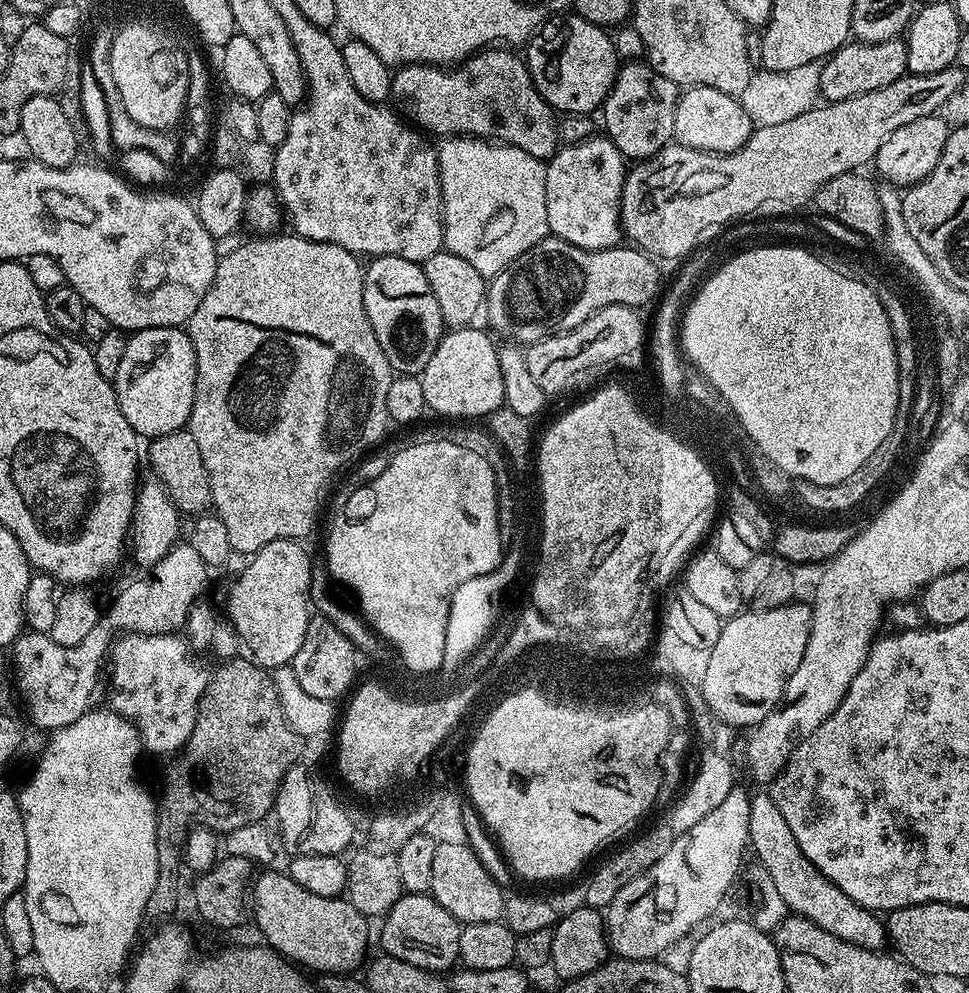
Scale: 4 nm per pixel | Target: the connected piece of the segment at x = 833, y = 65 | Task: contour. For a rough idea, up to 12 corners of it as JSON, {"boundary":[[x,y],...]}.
{"boundary":[[844,42],[819,67],[825,101],[882,90],[908,45]]}

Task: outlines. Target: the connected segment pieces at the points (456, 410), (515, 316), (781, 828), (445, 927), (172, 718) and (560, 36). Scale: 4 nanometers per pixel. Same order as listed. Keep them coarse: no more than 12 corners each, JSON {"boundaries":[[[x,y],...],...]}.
{"boundaries":[[[483,327],[445,331],[419,375],[437,417],[505,407]],[[553,235],[487,281],[487,327],[517,345],[662,288],[635,246]],[[769,793],[748,838],[788,910],[881,951],[887,927],[802,854]],[[430,894],[382,917],[383,955],[437,974],[459,961],[462,925]],[[183,635],[110,644],[111,711],[158,755],[194,730],[209,669]],[[552,14],[526,45],[557,113],[595,113],[616,81],[611,35]]]}

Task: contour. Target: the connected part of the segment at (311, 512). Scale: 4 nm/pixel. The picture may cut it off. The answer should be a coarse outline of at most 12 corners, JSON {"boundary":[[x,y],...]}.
{"boundary":[[260,234],[188,319],[233,553],[390,428],[357,253]]}

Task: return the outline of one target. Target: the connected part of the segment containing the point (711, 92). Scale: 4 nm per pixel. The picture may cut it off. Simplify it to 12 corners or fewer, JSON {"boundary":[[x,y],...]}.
{"boundary":[[687,87],[675,143],[736,152],[754,125],[739,99]]}

